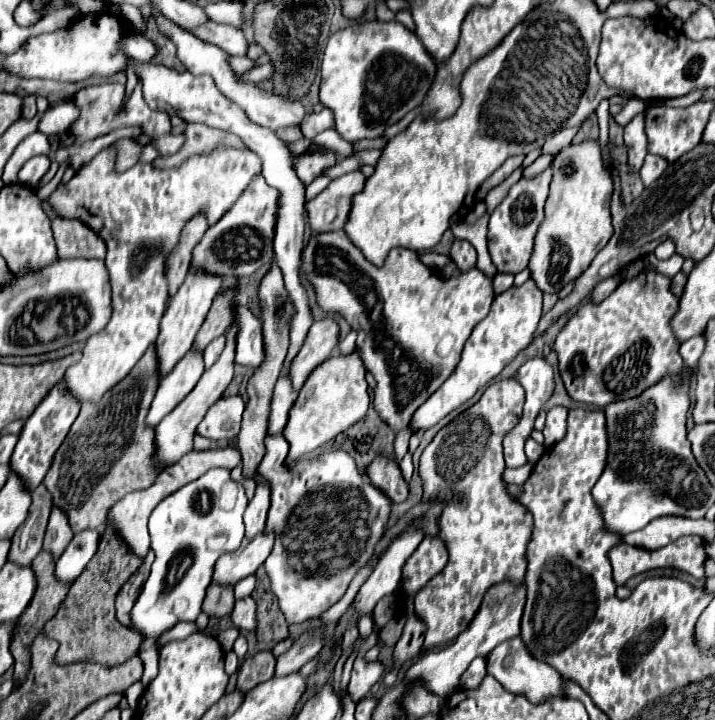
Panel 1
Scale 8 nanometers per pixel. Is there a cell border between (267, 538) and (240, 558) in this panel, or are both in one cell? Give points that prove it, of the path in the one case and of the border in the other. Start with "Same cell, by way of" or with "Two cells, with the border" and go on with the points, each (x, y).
Same cell, by way of (255, 549)

